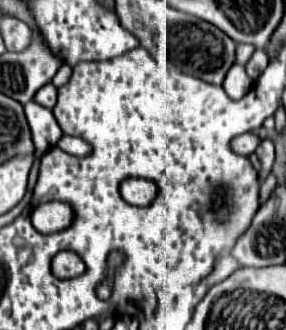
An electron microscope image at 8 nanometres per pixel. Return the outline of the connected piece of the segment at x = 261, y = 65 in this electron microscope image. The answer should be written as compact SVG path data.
M257 50L257 52L251 56L251 60L245 64L247 76L249 76L253 82L257 82L257 78L259 78L261 72L267 68L267 64L269 64L269 60L267 60L265 50Z

